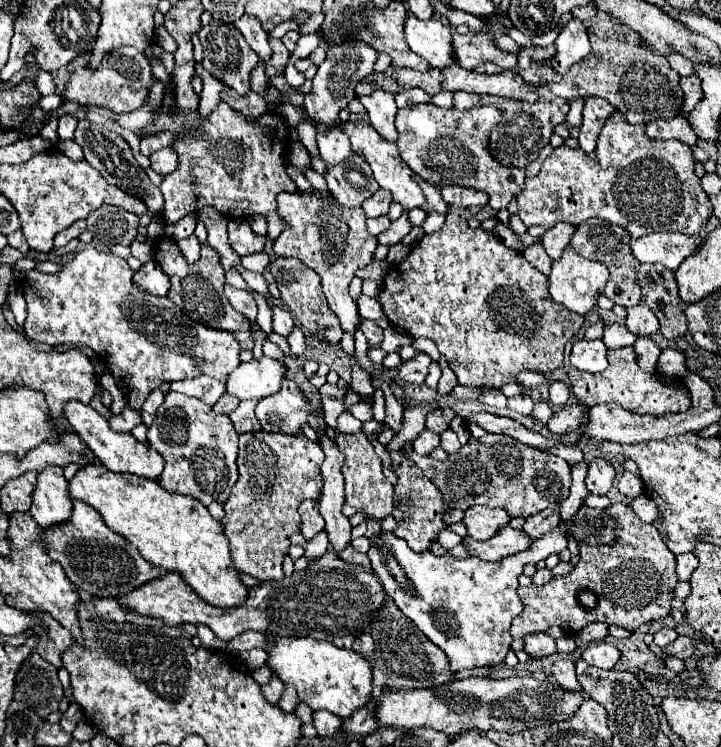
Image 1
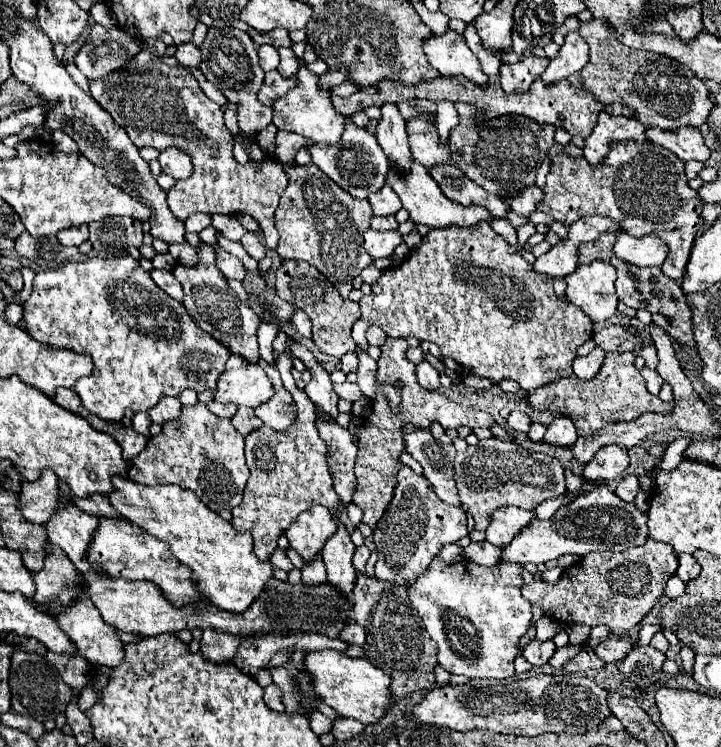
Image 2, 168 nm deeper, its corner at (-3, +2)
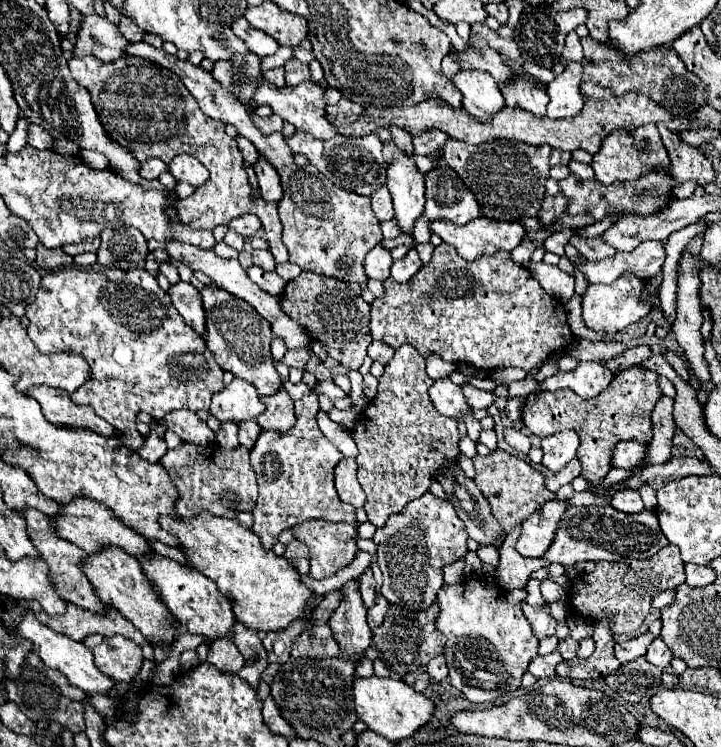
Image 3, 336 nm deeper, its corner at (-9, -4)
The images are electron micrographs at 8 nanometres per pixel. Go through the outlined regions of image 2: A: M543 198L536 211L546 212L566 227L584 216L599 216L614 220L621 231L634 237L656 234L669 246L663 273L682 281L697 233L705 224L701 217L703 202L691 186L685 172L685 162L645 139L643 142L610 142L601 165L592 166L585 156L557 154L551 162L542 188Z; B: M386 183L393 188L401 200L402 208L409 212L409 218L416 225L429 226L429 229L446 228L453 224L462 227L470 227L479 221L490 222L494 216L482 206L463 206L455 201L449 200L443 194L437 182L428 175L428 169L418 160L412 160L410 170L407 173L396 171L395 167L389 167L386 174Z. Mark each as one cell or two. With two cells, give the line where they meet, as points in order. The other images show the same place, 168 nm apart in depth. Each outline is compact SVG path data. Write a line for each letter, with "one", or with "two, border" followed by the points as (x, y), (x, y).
A: one
B: one

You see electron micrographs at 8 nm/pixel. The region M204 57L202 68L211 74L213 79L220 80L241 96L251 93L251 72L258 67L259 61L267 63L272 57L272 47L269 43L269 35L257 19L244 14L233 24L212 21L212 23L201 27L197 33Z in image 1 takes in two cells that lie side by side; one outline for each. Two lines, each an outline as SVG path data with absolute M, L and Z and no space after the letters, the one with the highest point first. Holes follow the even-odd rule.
M244 14L233 23L233 26L240 30L248 46L258 55L259 61L267 63L269 57L272 57L273 51L270 47L269 35L262 29L260 21Z
M212 21L212 23L201 27L197 33L204 57L202 58L202 68L211 74L213 79L220 80L225 87L228 87L241 96L251 93L251 72L258 67L258 55L242 36L240 30L233 24Z

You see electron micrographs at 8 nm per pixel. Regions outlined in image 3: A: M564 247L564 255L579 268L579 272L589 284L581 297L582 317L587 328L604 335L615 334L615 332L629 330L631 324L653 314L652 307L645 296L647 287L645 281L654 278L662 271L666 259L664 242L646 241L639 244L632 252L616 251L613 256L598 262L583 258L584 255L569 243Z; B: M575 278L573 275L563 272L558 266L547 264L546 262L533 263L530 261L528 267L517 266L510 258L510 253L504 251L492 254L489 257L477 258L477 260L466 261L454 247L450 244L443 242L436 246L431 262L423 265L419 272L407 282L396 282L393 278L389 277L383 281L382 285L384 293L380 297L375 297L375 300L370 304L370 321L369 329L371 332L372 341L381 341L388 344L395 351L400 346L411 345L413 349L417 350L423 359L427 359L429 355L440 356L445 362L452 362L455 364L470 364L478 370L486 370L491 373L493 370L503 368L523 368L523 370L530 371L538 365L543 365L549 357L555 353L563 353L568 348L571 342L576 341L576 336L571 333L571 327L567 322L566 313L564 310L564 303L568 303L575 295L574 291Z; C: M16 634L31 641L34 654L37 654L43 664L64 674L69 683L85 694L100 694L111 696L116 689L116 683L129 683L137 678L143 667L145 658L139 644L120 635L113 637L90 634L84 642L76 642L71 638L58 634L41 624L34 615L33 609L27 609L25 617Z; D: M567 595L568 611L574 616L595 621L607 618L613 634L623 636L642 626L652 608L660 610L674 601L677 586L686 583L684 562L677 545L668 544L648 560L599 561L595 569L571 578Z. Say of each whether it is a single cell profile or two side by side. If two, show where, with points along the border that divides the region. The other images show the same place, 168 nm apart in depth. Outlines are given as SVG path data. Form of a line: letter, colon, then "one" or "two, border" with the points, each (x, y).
A: two, border (644, 281), (631, 272), (625, 272), (611, 282), (597, 282), (589, 285)
B: two, border (528, 267), (528, 271), (538, 283), (563, 303)
C: two, border (84, 642), (92, 652), (93, 662), (115, 683)
D: two, border (675, 589), (658, 592), (651, 599), (652, 607)

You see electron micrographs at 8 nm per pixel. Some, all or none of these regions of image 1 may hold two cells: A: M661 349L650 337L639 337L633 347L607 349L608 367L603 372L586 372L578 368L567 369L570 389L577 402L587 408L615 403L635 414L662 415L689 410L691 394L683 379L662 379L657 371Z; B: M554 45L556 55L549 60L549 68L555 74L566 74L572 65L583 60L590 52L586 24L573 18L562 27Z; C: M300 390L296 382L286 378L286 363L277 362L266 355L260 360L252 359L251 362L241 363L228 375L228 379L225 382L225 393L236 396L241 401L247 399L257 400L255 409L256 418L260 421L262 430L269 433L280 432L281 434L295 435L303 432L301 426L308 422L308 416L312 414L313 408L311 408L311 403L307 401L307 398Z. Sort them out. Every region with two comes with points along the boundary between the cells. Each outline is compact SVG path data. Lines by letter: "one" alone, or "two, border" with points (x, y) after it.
A: two, border (633, 346), (636, 355), (635, 361), (638, 365), (643, 370), (656, 371)
B: one
C: two, border (286, 378), (276, 393), (261, 397), (257, 401)

